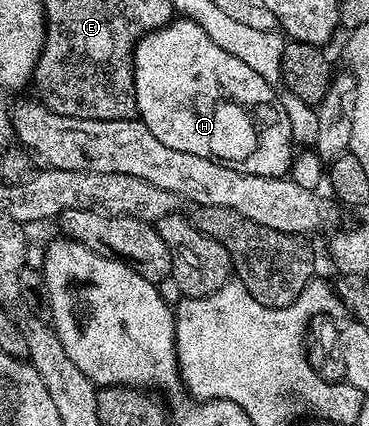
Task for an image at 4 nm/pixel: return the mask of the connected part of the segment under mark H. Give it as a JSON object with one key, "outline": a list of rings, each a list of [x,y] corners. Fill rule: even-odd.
{"outline":[[[174,19],[163,29],[158,29],[155,33],[145,33],[138,40],[138,46],[134,49],[134,90],[138,108],[137,120],[142,121],[144,127],[148,127],[148,131],[152,131],[152,135],[156,135],[156,139],[160,139],[160,143],[164,143],[164,147],[172,147],[172,151],[188,151],[188,155],[200,155],[204,159],[219,161],[222,165],[232,167],[236,171],[244,171],[248,175],[285,177],[291,172],[289,170],[290,156],[293,155],[294,149],[296,150],[296,142],[292,135],[292,127],[288,123],[288,115],[282,106],[282,97],[280,93],[277,93],[279,90],[264,79],[260,79],[260,75],[256,75],[256,71],[252,71],[252,67],[240,63],[240,59],[236,59],[236,55],[228,55],[228,51],[224,51],[224,47],[216,47],[216,43],[212,43],[212,39],[208,39],[208,31],[204,31],[204,27],[200,27],[195,21]]]}

